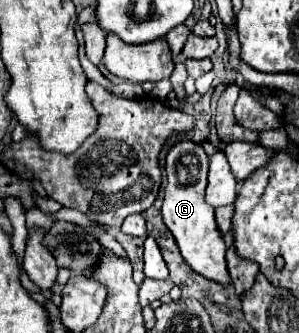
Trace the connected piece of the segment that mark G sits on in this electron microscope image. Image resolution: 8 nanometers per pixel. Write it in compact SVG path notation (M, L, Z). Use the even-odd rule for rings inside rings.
M183 141L175 145L165 161L167 169L167 187L165 187L165 199L163 199L163 221L167 229L173 233L181 255L189 263L189 267L203 275L205 279L211 279L221 285L229 285L231 277L227 271L225 261L225 241L215 221L215 209L205 203L205 187L207 187L207 167L209 157L205 149L197 143Z

